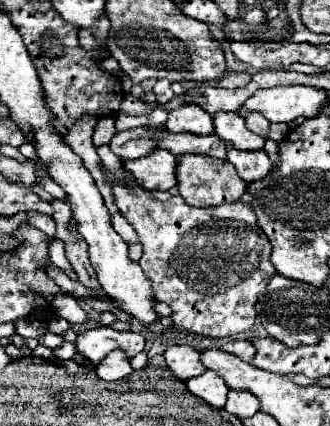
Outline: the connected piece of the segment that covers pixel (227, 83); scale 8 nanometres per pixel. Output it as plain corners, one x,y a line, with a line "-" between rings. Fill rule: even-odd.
230,73
230,75
224,75
224,77
220,79
218,87
222,87
222,89
230,89
230,91
236,91
236,89
246,87
250,81
252,81
252,75
250,75
250,73

